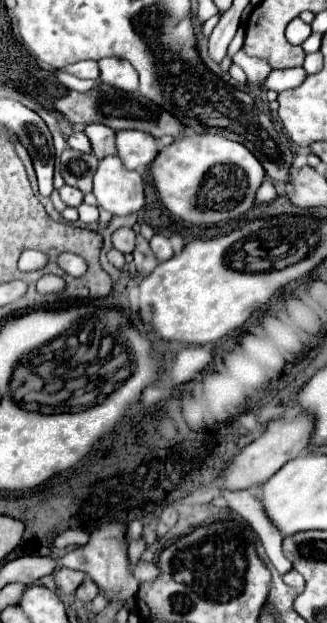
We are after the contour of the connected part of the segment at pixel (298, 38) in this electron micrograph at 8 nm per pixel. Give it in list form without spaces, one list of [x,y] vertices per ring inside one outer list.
[[[294,18],[286,28],[286,40],[290,44],[302,44],[310,36],[310,24],[302,22],[300,18]]]

